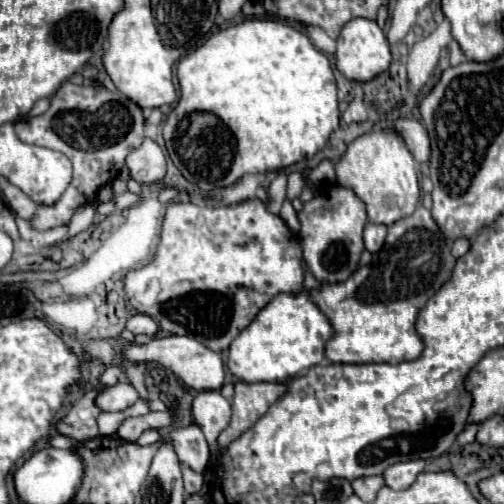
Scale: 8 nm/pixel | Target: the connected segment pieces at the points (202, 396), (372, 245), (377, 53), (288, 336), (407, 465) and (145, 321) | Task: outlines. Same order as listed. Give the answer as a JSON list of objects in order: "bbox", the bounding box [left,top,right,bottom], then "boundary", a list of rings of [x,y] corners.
[{"bbox":[192,391,230,459],"boundary":[[[200,391],[192,403],[194,421],[202,427],[212,459],[218,455],[218,435],[230,423],[230,403],[220,395],[220,391]]]},{"bbox":[364,225,388,253],"boundary":[[[366,225],[364,229],[364,245],[370,253],[376,253],[380,251],[380,247],[384,245],[384,239],[386,239],[386,231],[388,227],[386,225]]]},{"bbox":[336,19,392,83],"boundary":[[[352,19],[350,23],[344,25],[344,29],[342,29],[340,37],[338,37],[336,67],[346,79],[358,81],[358,83],[372,81],[374,77],[378,77],[380,73],[384,73],[390,67],[390,61],[392,61],[392,55],[390,55],[388,39],[386,39],[384,31],[378,27],[376,21]]]},{"bbox":[228,271,334,383],"boundary":[[[306,271],[300,293],[280,293],[256,315],[256,319],[230,343],[228,369],[234,377],[246,383],[286,381],[326,361],[324,345],[334,335],[334,329],[328,317],[312,301],[312,291],[318,287],[320,283],[314,275]]]},{"bbox":[384,459,426,489],"boundary":[[[416,459],[416,461],[404,461],[404,463],[394,463],[384,471],[384,481],[392,489],[408,489],[420,471],[424,471],[426,461]]]},{"bbox":[126,313,160,337],"boundary":[[[142,313],[132,315],[132,317],[128,319],[128,323],[126,323],[126,329],[128,329],[128,331],[132,331],[134,335],[144,333],[144,335],[148,335],[148,337],[158,335],[158,331],[160,331],[158,323],[156,323],[150,315],[142,315]]]}]

